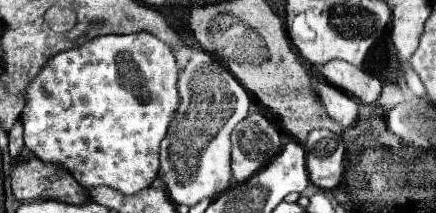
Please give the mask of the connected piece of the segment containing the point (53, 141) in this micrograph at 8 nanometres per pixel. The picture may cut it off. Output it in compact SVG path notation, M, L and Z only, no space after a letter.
M138 32L138 34L128 34L128 36L98 36L78 48L66 50L58 56L54 56L46 66L44 72L40 72L28 86L26 90L26 106L22 112L22 126L24 126L24 144L26 148L40 160L40 162L50 162L50 164L58 164L60 168L66 168L72 172L72 176L84 186L84 188L100 188L100 186L108 186L114 188L118 192L122 192L124 196L132 196L148 186L152 186L152 182L158 178L158 170L160 170L160 162L158 162L158 148L160 142L168 130L168 124L172 120L172 114L176 112L178 106L178 90L176 90L176 78L178 78L178 68L176 68L176 58L174 52L168 50L168 46L164 42L160 42L156 36L148 34L148 32Z

